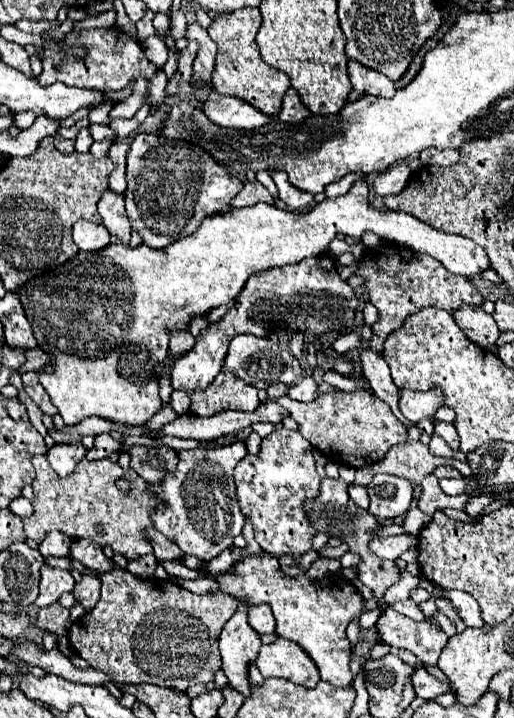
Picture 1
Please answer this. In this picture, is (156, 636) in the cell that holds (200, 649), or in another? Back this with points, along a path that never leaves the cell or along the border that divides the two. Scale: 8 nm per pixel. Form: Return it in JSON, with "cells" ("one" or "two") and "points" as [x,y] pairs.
{"cells":"one","points":[[178,640]]}

